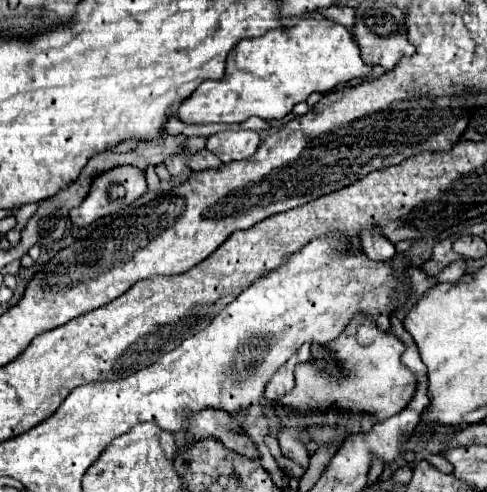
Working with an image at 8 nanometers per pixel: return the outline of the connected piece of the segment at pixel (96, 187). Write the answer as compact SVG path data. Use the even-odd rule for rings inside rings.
M118 166L116 170L106 170L92 182L88 198L72 210L70 220L78 226L86 226L110 212L122 210L146 192L146 172L136 166Z

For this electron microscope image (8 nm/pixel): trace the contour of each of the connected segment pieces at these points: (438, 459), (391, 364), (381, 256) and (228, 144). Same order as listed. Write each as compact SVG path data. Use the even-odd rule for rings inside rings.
M432 454L425 458L426 461L430 462L438 470L445 474L450 474L453 472L453 466L446 461L440 454Z
M358 314L346 330L328 344L330 354L334 352L334 360L342 364L342 370L338 376L332 376L326 370L326 362L330 356L326 356L326 348L322 348L324 354L318 358L310 358L304 364L298 364L294 368L296 374L296 386L286 396L280 396L276 400L278 418L280 418L280 434L278 442L282 448L282 454L290 460L302 464L310 458L310 448L298 440L300 432L308 426L304 420L304 408L306 410L320 410L326 412L330 408L336 408L338 412L346 414L364 414L368 412L374 422L384 422L384 418L390 418L404 410L408 402L412 400L412 394L416 392L416 376L400 362L400 356L404 352L404 342L396 338L392 332L380 332L374 318Z
M365 230L360 234L360 240L362 240L362 246L364 246L364 252L372 260L388 260L396 254L394 244L388 242L388 238L384 238L380 232Z
M226 130L208 136L206 148L216 154L224 164L232 160L250 158L260 144L260 136L254 130Z

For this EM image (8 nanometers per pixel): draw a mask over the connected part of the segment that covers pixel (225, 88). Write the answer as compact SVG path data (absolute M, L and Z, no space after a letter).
M320 16L302 18L288 32L272 30L258 38L240 40L228 54L224 78L202 82L202 86L196 88L194 94L180 104L180 108L176 110L176 116L184 124L216 124L216 122L218 124L242 124L250 116L258 116L262 120L282 120L286 114L292 112L292 108L298 102L306 102L306 98L312 92L326 94L326 92L334 90L338 84L364 77L371 70L372 67L366 66L360 60L358 44L354 42L348 28L334 24L332 20L326 20Z

